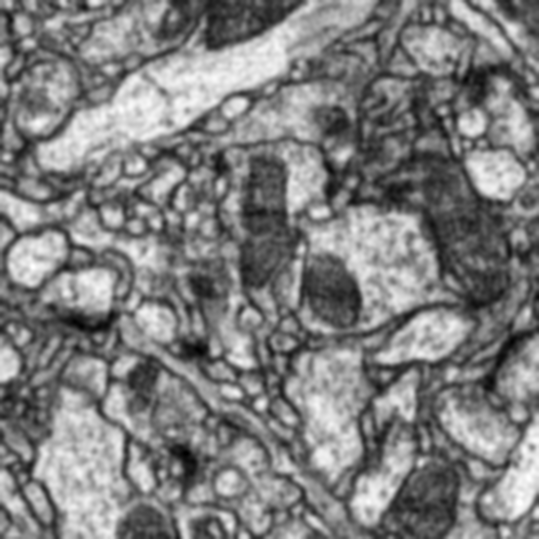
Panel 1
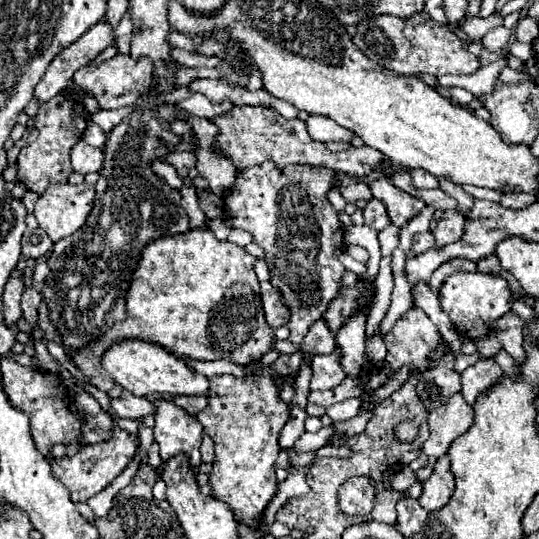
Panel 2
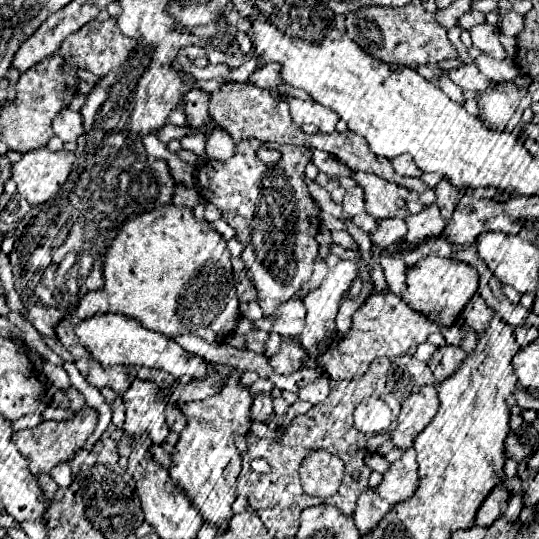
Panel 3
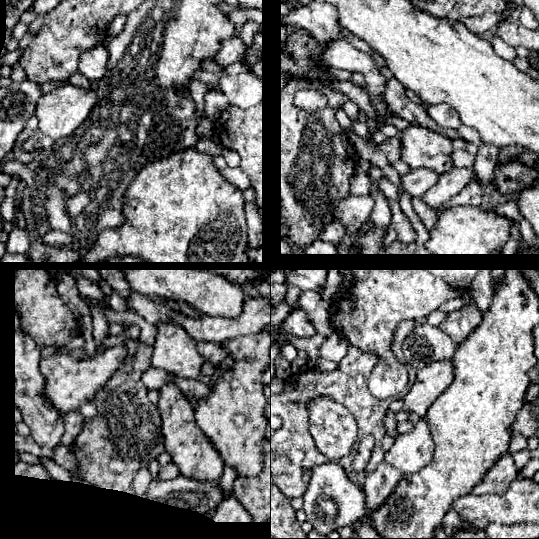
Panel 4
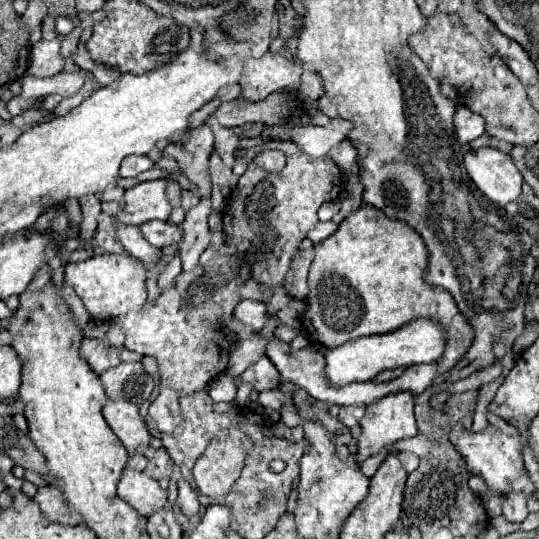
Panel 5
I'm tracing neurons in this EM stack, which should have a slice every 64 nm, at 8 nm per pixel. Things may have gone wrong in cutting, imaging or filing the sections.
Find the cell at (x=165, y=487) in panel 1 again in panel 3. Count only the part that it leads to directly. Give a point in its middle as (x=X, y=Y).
(x=371, y=511)

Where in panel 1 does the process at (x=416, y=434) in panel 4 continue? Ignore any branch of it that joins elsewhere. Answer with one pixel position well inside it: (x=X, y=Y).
(x=139, y=468)

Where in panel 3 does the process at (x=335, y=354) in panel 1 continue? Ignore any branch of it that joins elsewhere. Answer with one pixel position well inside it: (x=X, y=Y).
(x=206, y=466)

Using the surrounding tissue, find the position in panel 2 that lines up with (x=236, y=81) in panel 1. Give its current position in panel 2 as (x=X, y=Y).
(x=317, y=100)

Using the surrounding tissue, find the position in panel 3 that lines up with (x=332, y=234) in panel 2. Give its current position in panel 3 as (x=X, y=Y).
(x=309, y=215)

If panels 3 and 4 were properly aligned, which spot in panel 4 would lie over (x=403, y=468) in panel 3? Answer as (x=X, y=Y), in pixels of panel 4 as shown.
(x=415, y=432)

